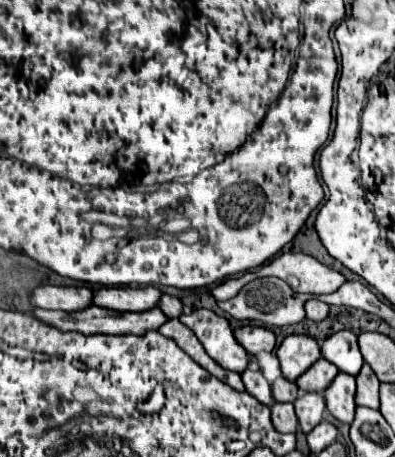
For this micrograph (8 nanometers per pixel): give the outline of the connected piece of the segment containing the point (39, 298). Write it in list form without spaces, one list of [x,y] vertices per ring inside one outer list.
[[[37,287],[33,291],[33,305],[41,309],[59,309],[59,311],[83,311],[93,305],[93,291],[87,287]]]

